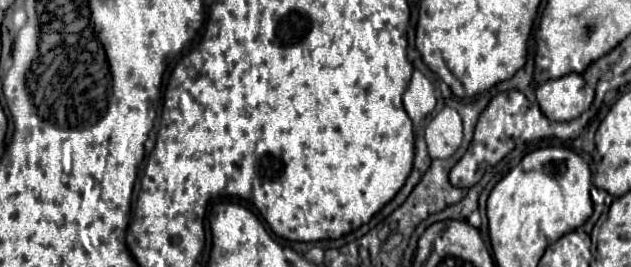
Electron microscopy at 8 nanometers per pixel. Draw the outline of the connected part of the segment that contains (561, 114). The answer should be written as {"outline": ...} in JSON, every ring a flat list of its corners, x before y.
{"outline":[[570,73,540,85,535,97,550,121,572,121,590,107,594,89,582,79,582,75]]}

